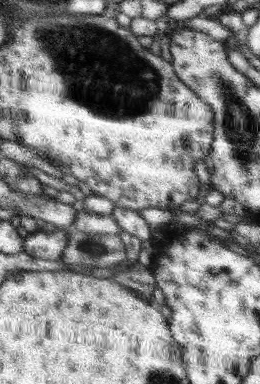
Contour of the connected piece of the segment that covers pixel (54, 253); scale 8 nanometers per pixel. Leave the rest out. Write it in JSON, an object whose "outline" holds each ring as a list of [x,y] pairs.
{"outline":[[[60,228],[53,233],[37,230],[24,239],[23,252],[37,259],[61,259],[68,242],[70,230]]]}

